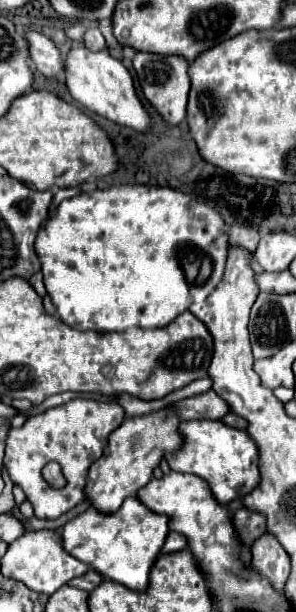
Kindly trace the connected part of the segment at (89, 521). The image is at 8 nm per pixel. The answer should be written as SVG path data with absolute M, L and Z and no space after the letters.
M127 497L115 513L101 513L95 507L89 507L67 521L61 531L61 541L69 555L99 571L103 577L117 581L131 591L143 591L149 583L149 569L169 533L167 523L169 517L153 513L137 497Z

